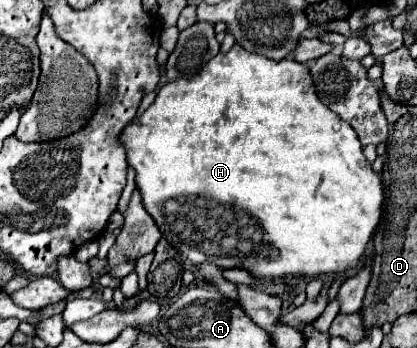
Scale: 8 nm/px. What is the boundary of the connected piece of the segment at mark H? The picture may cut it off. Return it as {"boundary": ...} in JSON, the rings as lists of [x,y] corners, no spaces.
{"boundary":[[[234,44],[230,52],[220,52],[200,74],[192,78],[178,78],[176,82],[168,82],[158,90],[156,100],[148,106],[140,116],[136,116],[122,132],[120,144],[126,148],[128,166],[136,172],[136,190],[142,196],[144,208],[160,228],[162,236],[190,262],[212,262],[224,268],[244,268],[250,270],[258,280],[278,278],[284,274],[304,274],[308,278],[318,274],[344,274],[354,268],[364,256],[366,244],[372,240],[372,234],[382,216],[382,182],[380,174],[372,170],[368,160],[362,154],[360,140],[352,126],[340,120],[338,114],[328,110],[316,96],[316,88],[308,74],[308,68],[294,60],[274,62],[270,58],[262,58],[260,54],[252,54],[244,50],[240,44]]]}

